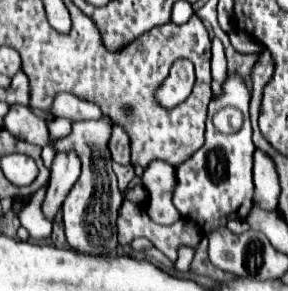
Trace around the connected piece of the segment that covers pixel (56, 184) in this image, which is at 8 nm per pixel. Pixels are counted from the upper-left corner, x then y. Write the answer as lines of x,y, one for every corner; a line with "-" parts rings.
74,152
68,154
56,154
54,164
52,164
52,174
50,174
50,186
46,192
46,198
42,202
42,212
44,216
54,222
54,216
62,208
62,202
74,182
80,176
80,160

